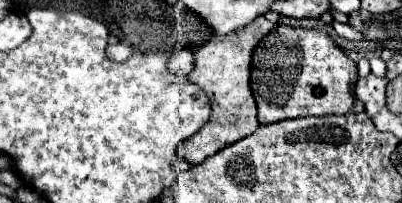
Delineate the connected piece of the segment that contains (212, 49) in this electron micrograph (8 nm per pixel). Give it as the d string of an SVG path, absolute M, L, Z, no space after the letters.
M258 17L248 27L244 27L244 31L236 31L236 35L228 35L228 39L208 41L200 49L196 49L194 69L188 77L192 83L206 91L212 105L212 117L208 125L204 125L196 135L186 139L178 147L178 155L190 165L202 163L212 153L218 153L220 149L252 135L260 127L256 119L256 101L250 89L250 65L258 41L266 37L274 27L274 23L266 21L264 17Z

